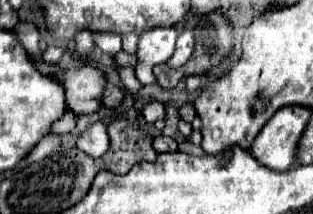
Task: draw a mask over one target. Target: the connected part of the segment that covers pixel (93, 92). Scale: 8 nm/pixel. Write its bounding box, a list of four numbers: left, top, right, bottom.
[30,57,105,114]

